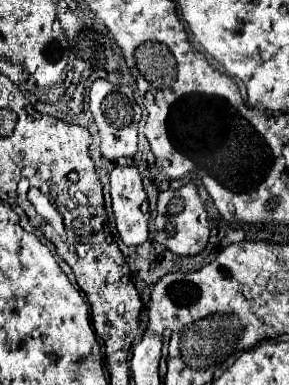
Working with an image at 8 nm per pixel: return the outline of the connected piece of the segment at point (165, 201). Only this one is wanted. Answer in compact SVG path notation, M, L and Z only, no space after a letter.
M190 181L180 189L166 189L158 195L158 215L156 215L156 241L162 243L176 255L198 255L210 237L208 215L202 199L196 191L196 183Z

